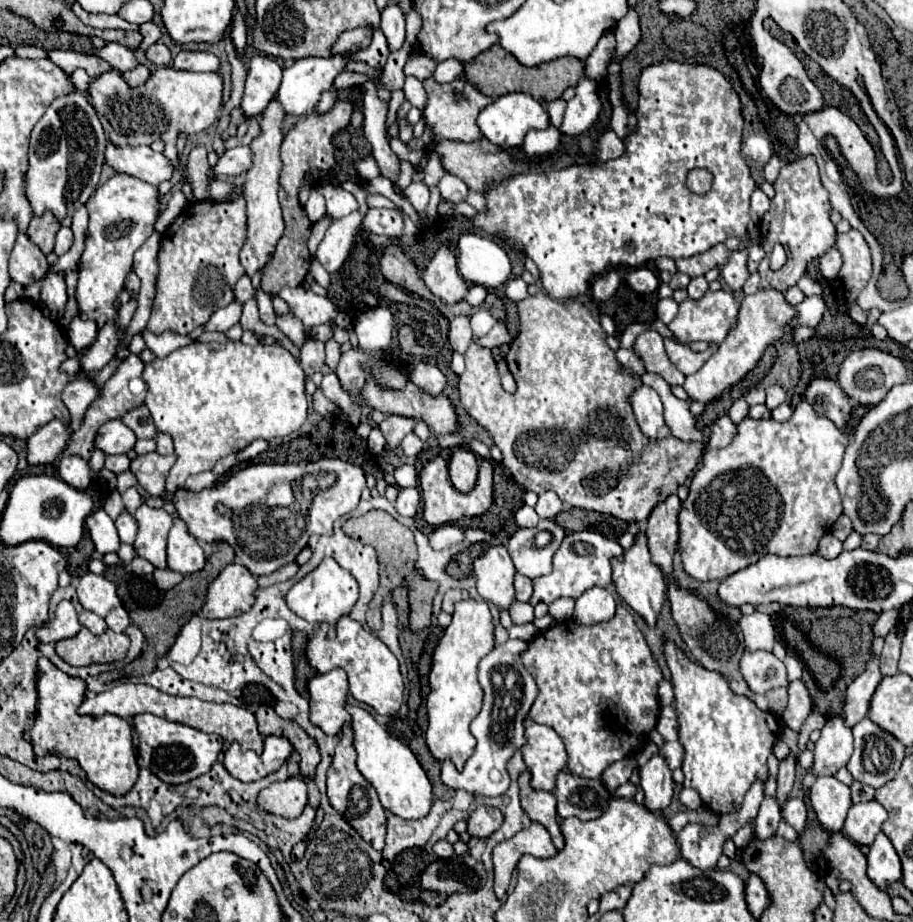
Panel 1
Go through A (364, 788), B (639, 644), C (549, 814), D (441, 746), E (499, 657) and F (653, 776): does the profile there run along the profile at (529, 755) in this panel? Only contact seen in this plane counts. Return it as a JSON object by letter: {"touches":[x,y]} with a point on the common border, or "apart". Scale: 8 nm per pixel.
{"A":"apart","B":{"touches":[556,734]},"C":{"touches":[535,788]},"D":"apart","E":{"touches":[523,733]},"F":"apart"}

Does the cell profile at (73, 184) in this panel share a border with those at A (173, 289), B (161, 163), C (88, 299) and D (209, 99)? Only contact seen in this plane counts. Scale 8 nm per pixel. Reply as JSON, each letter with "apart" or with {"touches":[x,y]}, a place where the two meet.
{"A":"apart","B":{"touches":[104,152]},"C":{"touches":[91,196]},"D":{"touches":[98,117]}}

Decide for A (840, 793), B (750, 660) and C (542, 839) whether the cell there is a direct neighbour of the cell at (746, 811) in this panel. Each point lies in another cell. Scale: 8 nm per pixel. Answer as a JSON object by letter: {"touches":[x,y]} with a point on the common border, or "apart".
{"A":"apart","B":"apart","C":"apart"}

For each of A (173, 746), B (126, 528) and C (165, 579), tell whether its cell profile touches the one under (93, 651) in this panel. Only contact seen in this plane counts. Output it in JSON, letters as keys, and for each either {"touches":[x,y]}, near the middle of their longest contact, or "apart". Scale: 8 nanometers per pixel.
{"A":"apart","B":"apart","C":"apart"}

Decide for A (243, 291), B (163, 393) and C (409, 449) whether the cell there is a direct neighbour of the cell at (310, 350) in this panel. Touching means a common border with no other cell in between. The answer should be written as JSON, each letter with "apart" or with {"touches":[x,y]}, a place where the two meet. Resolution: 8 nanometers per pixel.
{"A":"apart","B":{"touches":[302,369]},"C":"apart"}

